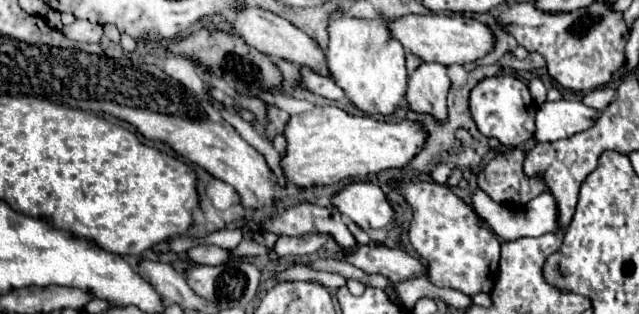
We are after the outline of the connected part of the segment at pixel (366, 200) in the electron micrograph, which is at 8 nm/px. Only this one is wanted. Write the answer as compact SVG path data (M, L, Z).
M370 181L346 183L338 193L334 193L332 205L364 231L382 229L394 217L384 191Z

